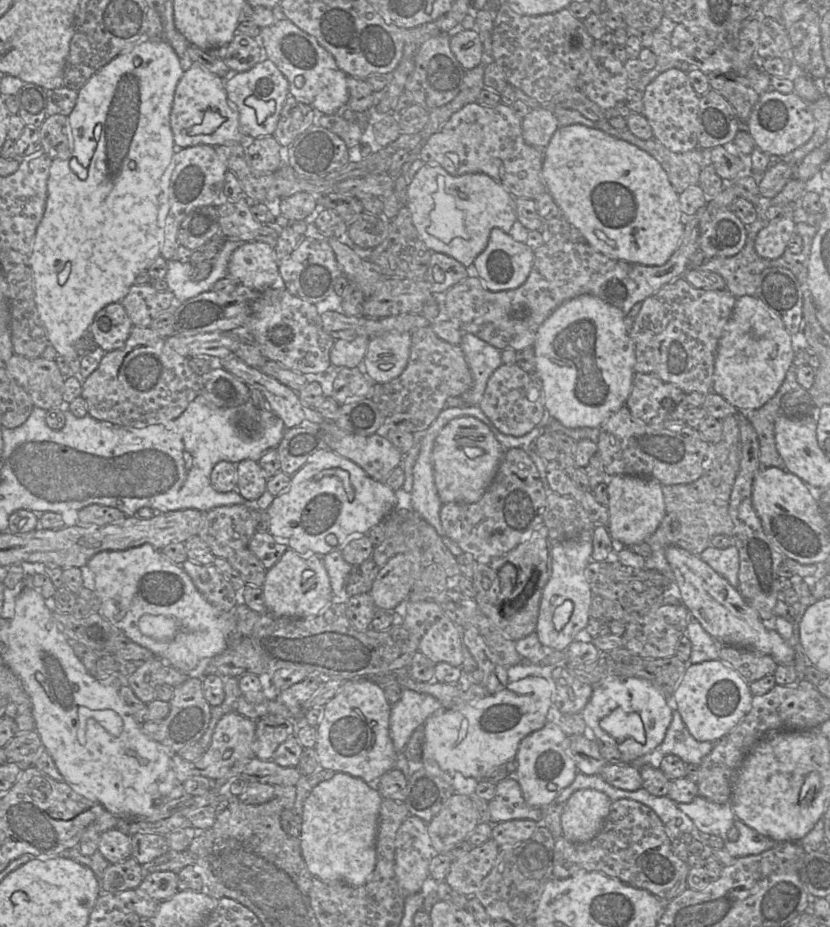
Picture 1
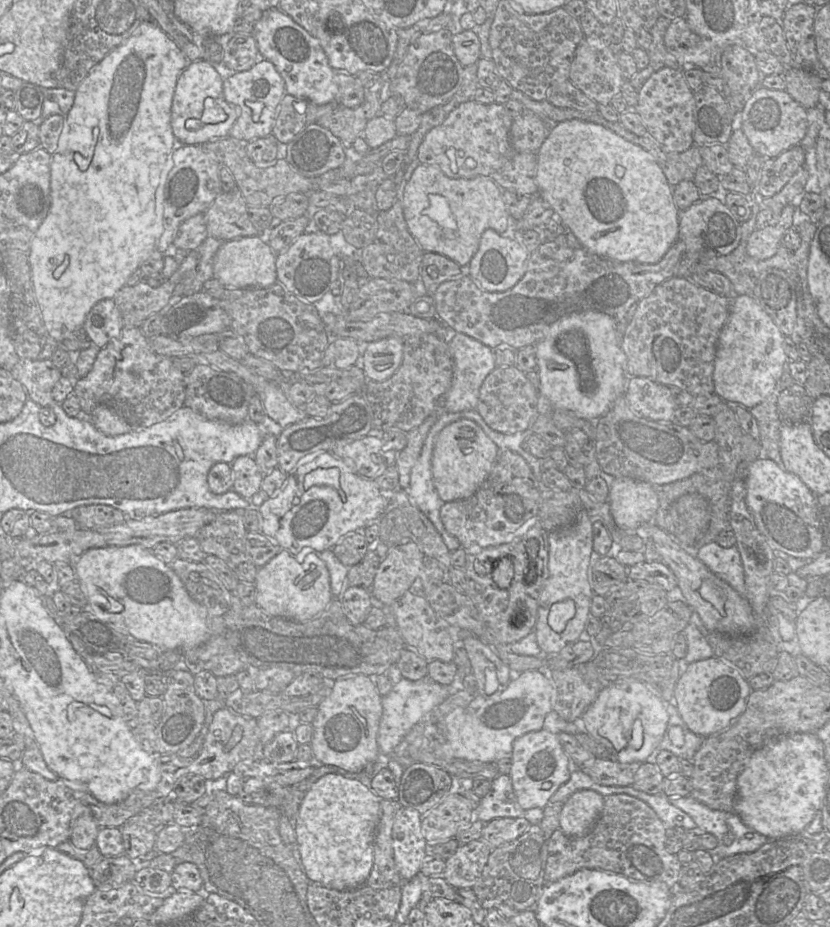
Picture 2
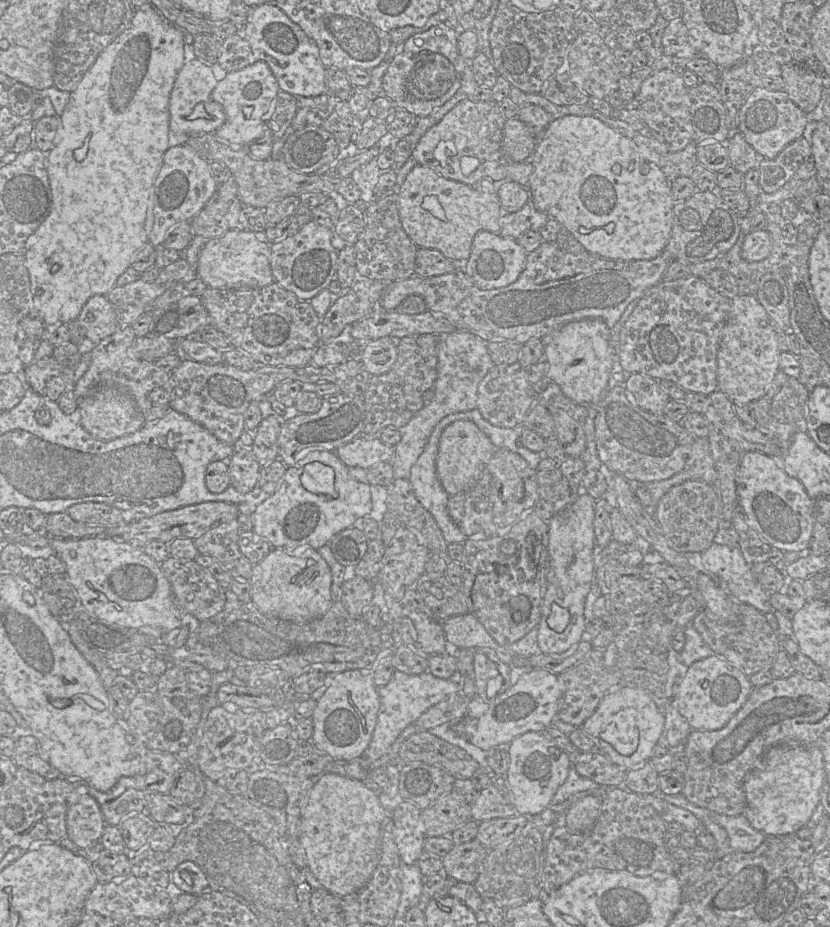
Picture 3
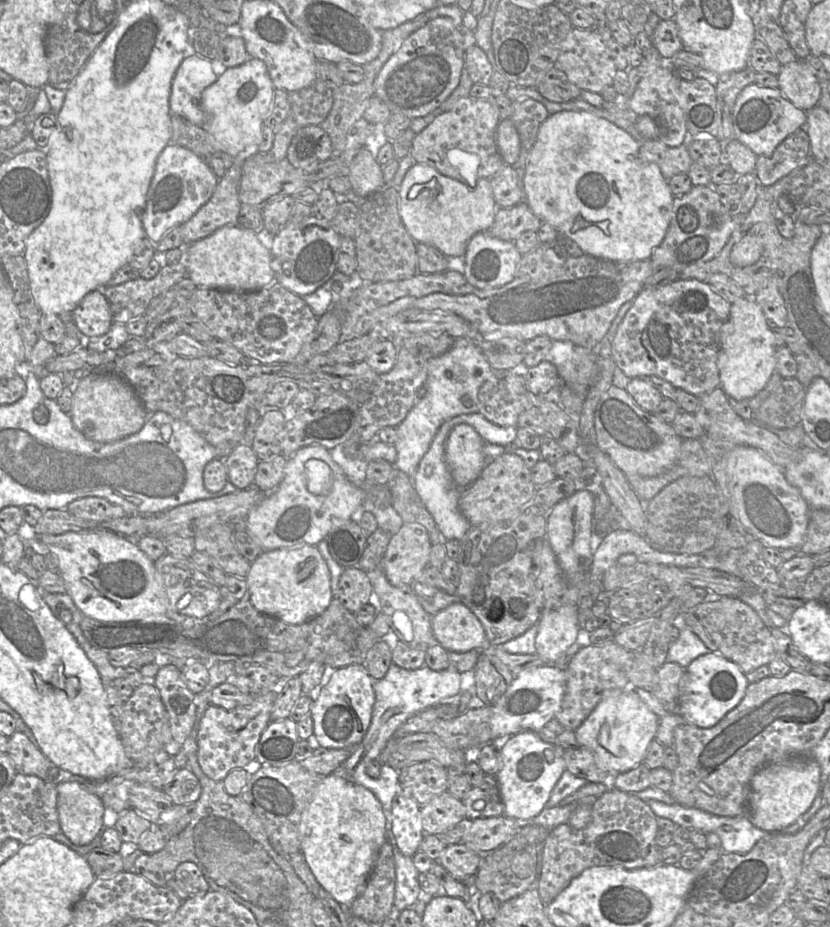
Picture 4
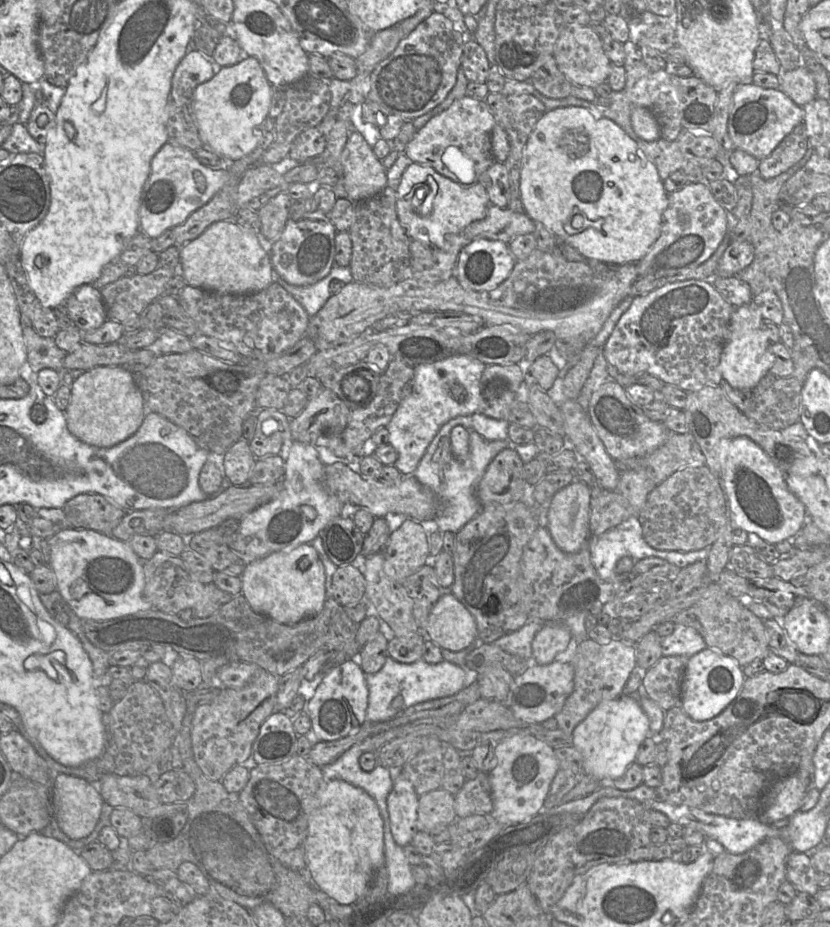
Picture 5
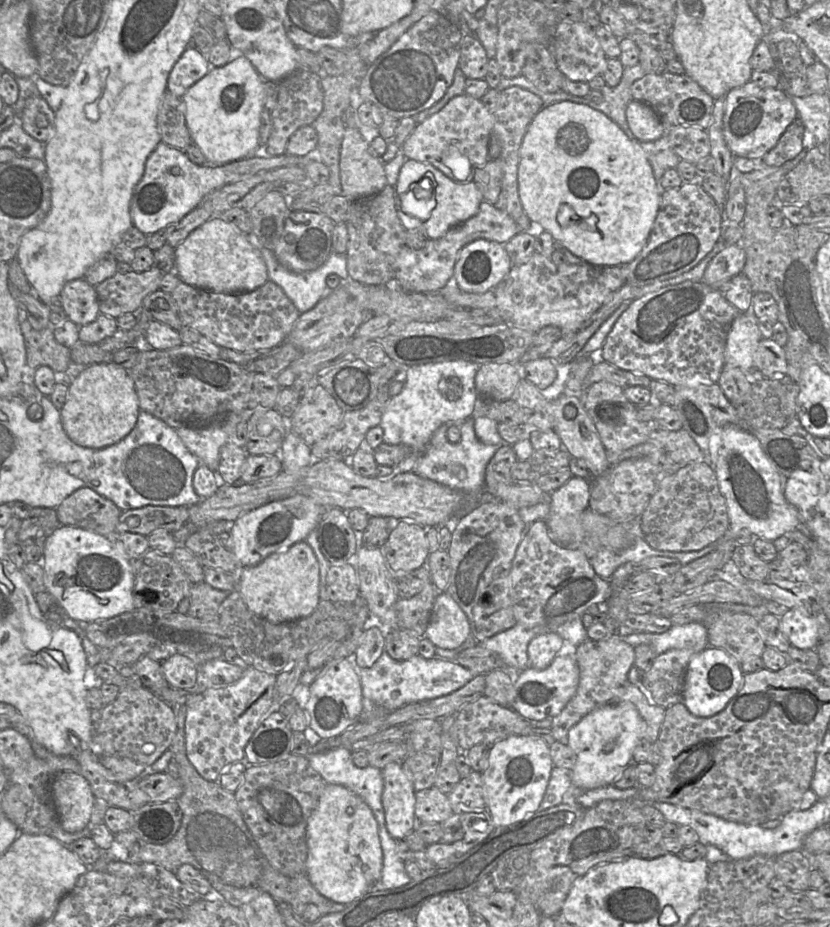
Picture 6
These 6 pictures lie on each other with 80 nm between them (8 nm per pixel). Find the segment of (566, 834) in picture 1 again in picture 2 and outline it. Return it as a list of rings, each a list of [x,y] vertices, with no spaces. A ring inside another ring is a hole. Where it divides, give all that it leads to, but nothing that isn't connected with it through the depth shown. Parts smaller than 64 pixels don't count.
[[[580,790],[564,803],[559,828],[569,837],[586,835],[598,820],[604,806],[604,796],[594,790]]]

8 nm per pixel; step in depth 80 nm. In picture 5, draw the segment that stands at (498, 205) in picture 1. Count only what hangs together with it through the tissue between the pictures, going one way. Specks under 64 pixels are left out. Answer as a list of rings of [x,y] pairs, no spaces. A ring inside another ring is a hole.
[[[415,162],[405,169],[396,190],[396,211],[407,236],[441,250],[450,249],[450,236],[460,234],[470,223],[485,218],[489,205],[487,191],[480,182],[460,185],[432,167]]]

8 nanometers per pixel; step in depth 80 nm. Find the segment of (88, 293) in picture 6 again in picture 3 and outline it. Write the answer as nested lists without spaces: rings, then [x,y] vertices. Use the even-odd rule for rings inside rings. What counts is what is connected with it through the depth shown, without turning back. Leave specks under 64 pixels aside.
[[[105,295],[91,297],[82,308],[77,320],[85,336],[95,345],[114,334],[119,327],[114,307]]]

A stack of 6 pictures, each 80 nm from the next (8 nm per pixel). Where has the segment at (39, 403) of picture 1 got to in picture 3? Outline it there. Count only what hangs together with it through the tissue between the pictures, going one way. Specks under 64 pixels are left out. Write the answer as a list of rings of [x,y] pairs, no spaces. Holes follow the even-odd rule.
[[[80,354],[69,356],[67,359],[56,359],[51,356],[33,361],[23,371],[23,379],[27,385],[39,395],[45,397],[47,381],[54,376],[60,376],[66,367],[76,367],[80,361]]]

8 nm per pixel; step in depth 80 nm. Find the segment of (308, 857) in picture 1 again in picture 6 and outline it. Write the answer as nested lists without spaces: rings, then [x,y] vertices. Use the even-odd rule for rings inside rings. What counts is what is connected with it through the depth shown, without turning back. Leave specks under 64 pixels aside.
[[[326,784],[307,824],[306,873],[324,897],[348,905],[380,883],[383,853],[379,826],[371,808],[350,789]]]

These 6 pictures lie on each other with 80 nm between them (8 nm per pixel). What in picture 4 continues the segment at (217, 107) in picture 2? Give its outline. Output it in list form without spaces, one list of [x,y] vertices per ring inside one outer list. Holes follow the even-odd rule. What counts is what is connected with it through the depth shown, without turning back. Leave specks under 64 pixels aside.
[[[196,53],[184,58],[172,80],[169,107],[171,115],[177,115],[191,123],[204,126],[207,116],[199,104],[202,92],[216,79],[208,60]]]

